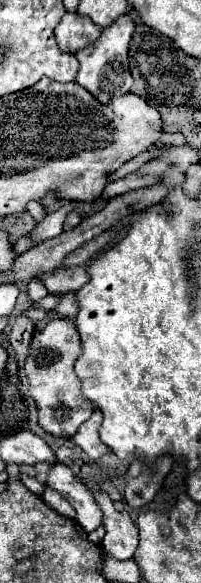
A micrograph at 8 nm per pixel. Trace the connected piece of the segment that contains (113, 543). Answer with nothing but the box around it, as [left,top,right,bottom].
[91,489,139,561]

